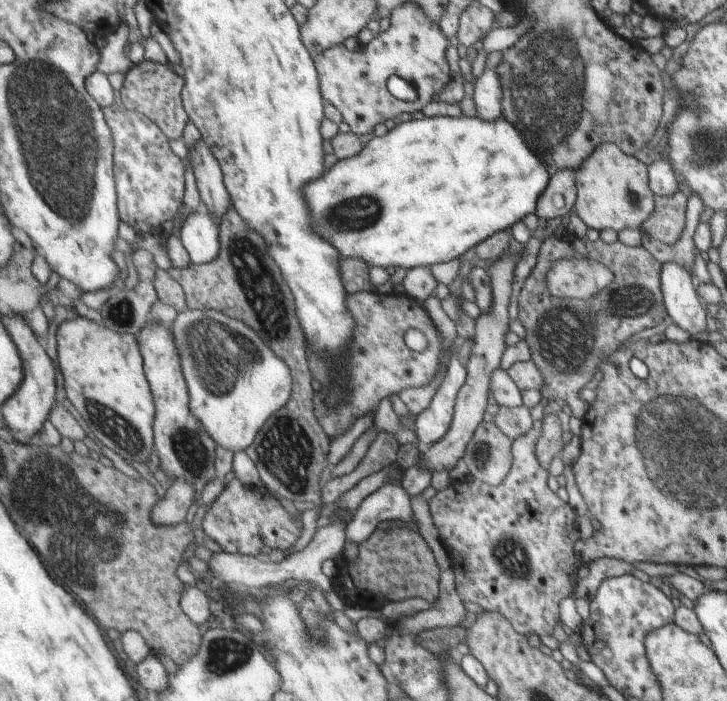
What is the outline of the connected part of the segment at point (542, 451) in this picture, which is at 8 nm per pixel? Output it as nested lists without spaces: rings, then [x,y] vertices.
[[[556,414],[545,416],[542,421],[541,436],[534,446],[534,453],[537,455],[538,463],[547,470],[553,457],[558,456],[563,448],[561,441],[561,426]]]

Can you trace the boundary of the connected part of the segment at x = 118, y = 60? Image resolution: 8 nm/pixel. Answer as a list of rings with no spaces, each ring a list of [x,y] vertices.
[[[126,23],[117,28],[113,34],[104,37],[106,45],[99,49],[102,61],[99,63],[98,70],[106,75],[121,72],[127,74],[135,65],[133,60],[129,61],[125,50],[129,40],[129,28]]]

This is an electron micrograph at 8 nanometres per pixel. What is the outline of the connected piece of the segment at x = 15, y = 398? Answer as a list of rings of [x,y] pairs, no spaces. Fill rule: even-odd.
[[[15,313],[14,315],[1,314],[3,324],[10,332],[11,338],[14,339],[15,344],[18,346],[19,352],[22,355],[24,364],[24,379],[22,385],[19,386],[18,391],[5,401],[2,406],[2,414],[5,424],[9,426],[12,433],[24,443],[28,443],[37,432],[43,428],[43,422],[50,416],[53,410],[57,396],[57,372],[55,372],[55,364],[49,358],[47,350],[39,344],[35,332],[31,330],[31,326],[25,322],[23,313]]]

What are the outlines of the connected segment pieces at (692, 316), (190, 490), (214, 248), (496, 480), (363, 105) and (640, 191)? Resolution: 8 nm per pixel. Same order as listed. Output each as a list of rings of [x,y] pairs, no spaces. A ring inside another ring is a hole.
[[[667,261],[662,266],[662,293],[665,310],[675,326],[689,336],[705,329],[705,304],[691,285],[688,268],[679,262]]]
[[[183,479],[173,482],[152,508],[151,520],[157,526],[177,526],[189,514],[189,505],[197,496],[194,487]]]
[[[202,206],[182,224],[180,238],[193,266],[213,262],[220,253],[220,224]]]
[[[481,421],[467,443],[462,464],[467,466],[468,477],[480,480],[492,487],[501,485],[506,474],[514,466],[513,444],[515,438],[507,438],[493,422]]]
[[[405,1],[393,10],[389,19],[387,30],[374,34],[361,50],[351,52],[341,44],[315,55],[323,100],[332,104],[350,131],[359,136],[369,134],[379,122],[396,121],[403,112],[411,114],[422,110],[449,82],[449,68],[445,62],[447,40],[439,31],[438,24],[428,19],[411,1]],[[390,76],[410,82],[416,88],[415,100],[400,101],[391,96],[386,87]]]
[[[603,143],[595,147],[578,166],[572,176],[576,197],[572,210],[586,227],[595,230],[611,228],[638,229],[638,226],[651,214],[654,207],[654,193],[647,188],[645,164],[633,156],[625,156],[613,143]]]

